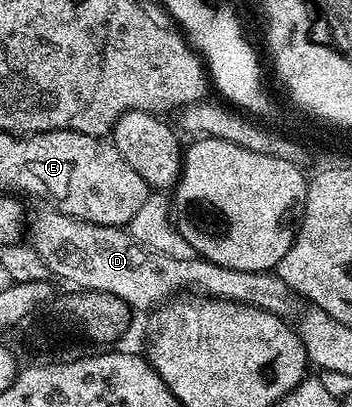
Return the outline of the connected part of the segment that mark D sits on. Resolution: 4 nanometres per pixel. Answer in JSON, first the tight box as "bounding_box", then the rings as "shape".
{"bounding_box":[30,210,260,314],"shape":[[[51,210],[40,211],[44,212],[30,220],[31,246],[42,254],[42,262],[46,262],[49,273],[73,284],[73,289],[114,294],[131,309],[143,314],[151,313],[153,308],[168,303],[177,294],[233,300],[239,304],[249,304],[260,296],[260,280],[256,280],[256,272],[230,270],[203,258],[175,261],[140,244],[123,227],[102,226]]]}

